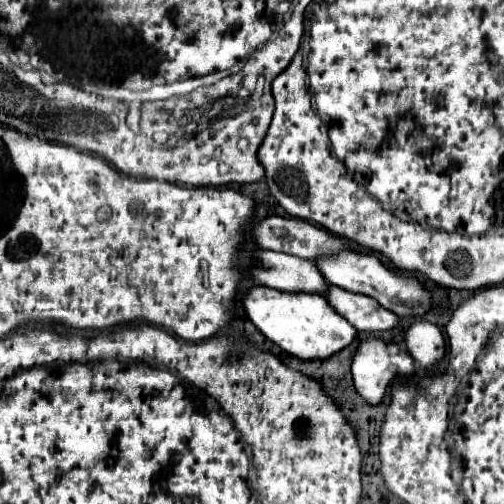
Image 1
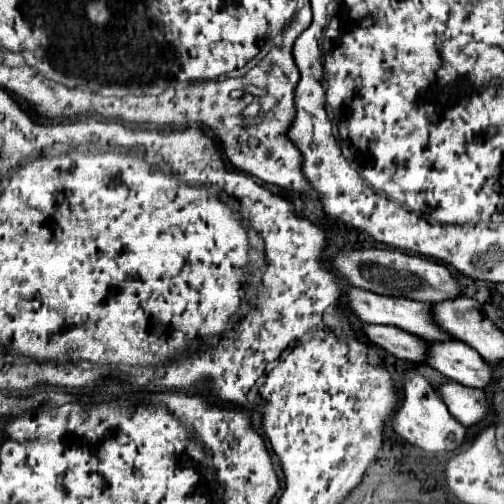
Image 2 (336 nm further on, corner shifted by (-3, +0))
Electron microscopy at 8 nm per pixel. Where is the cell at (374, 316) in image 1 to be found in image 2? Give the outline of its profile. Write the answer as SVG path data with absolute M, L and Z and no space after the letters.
M451 339L443 343L431 343L427 363L443 373L447 379L465 387L487 387L493 381L493 367L487 365L481 355L463 341Z

